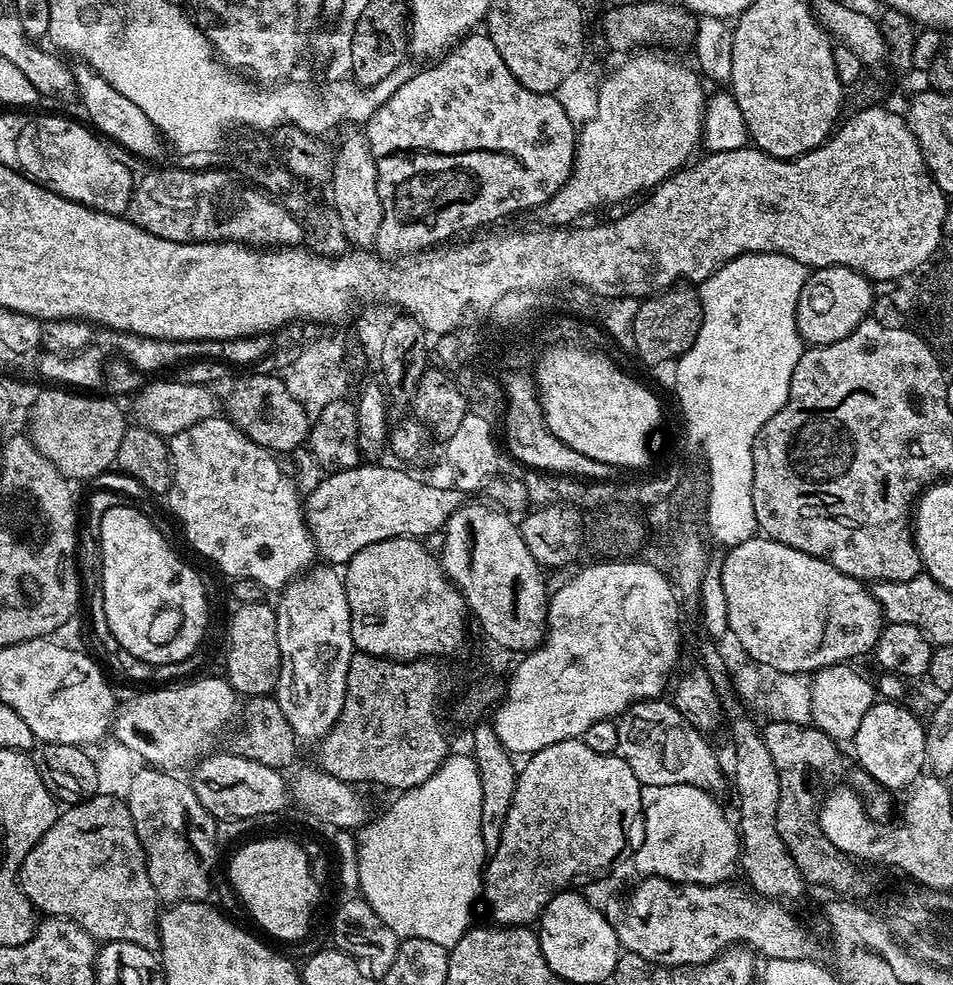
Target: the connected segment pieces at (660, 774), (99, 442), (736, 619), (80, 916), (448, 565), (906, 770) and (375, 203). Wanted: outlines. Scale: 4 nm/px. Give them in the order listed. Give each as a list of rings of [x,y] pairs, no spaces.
[[[667,699],[639,700],[631,704],[625,712],[620,713],[616,720],[618,730],[618,746],[616,752],[623,756],[624,760],[634,770],[634,778],[642,786],[698,786],[705,792],[720,794],[724,788],[724,772],[720,769],[720,760],[716,757],[714,749],[708,745],[709,737],[700,732]]]
[[[48,386],[32,404],[32,445],[69,482],[92,480],[115,465],[118,446],[126,427],[124,412],[112,400],[95,400],[92,394]]]
[[[763,534],[723,553],[722,589],[729,607],[728,631],[740,643],[740,648],[752,660],[773,668],[778,674],[806,672],[813,674],[820,668],[851,661],[851,656],[871,653],[886,623],[879,602],[871,591],[853,576],[842,574],[828,560],[819,560],[802,550],[794,550]]]
[[[97,794],[89,800],[83,800],[80,804],[73,804],[65,807],[63,811],[57,815],[54,826],[50,826],[50,830],[46,830],[46,834],[42,834],[42,838],[30,850],[30,854],[26,854],[26,858],[20,867],[19,886],[21,892],[24,893],[33,909],[37,913],[43,914],[48,918],[63,918],[72,920],[78,926],[82,926],[82,930],[86,930],[98,942],[111,942],[113,944],[133,944],[134,946],[142,946],[143,948],[159,949],[160,946],[160,918],[161,909],[156,909],[158,905],[158,897],[154,886],[150,882],[150,874],[148,873],[148,859],[144,853],[142,842],[138,838],[138,834],[134,830],[134,822],[132,815],[128,809],[127,799],[116,796],[104,796],[105,794]]]
[[[461,503],[460,508],[442,529],[444,545],[438,548],[438,559],[444,565],[445,576],[464,595],[464,603],[468,605],[469,613],[475,621],[477,618],[488,636],[487,639],[506,649],[529,652],[541,643],[547,631],[550,590],[546,588],[545,573],[527,549],[519,525],[513,517],[499,507],[484,504]]]
[[[881,699],[866,710],[865,717],[858,725],[854,737],[856,760],[866,775],[874,779],[881,787],[889,790],[907,789],[916,783],[925,771],[926,764],[926,728],[914,713],[903,703],[893,703]]]
[[[350,131],[354,132],[345,136],[336,152],[334,162],[332,162],[331,169],[334,171],[335,177],[331,202],[338,226],[346,226],[345,232],[341,234],[343,239],[352,242],[351,245],[357,249],[366,250],[375,243],[384,211],[382,210],[373,147],[361,131]]]

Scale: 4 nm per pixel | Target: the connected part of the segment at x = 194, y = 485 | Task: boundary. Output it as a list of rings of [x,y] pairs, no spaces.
[[[224,414],[206,418],[190,426],[190,430],[171,436],[168,453],[172,459],[172,487],[166,499],[173,514],[184,523],[184,536],[194,551],[213,560],[229,578],[250,579],[265,590],[284,588],[313,567],[315,560],[312,559],[317,559],[318,549],[304,519],[302,492],[276,461],[279,460],[277,453],[259,448]]]

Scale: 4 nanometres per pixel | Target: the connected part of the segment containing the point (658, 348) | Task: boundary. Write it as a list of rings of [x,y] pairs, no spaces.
[[[673,286],[665,292],[658,292],[647,297],[641,303],[634,318],[633,345],[634,352],[648,364],[664,364],[675,361],[698,338],[702,326],[702,306],[700,293],[692,286]]]

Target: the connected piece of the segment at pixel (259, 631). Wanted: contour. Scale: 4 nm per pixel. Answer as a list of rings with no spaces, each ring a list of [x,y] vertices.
[[[241,603],[228,620],[228,641],[224,644],[226,679],[241,697],[266,696],[276,691],[280,673],[276,609],[271,603]]]

